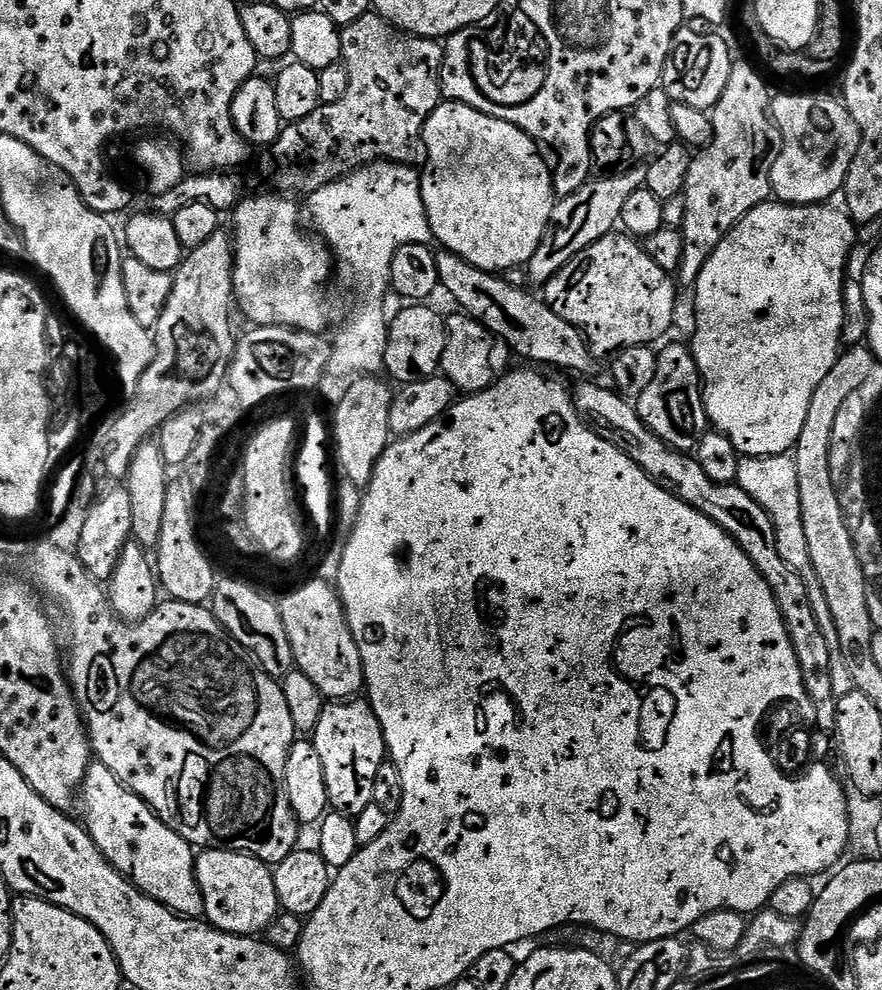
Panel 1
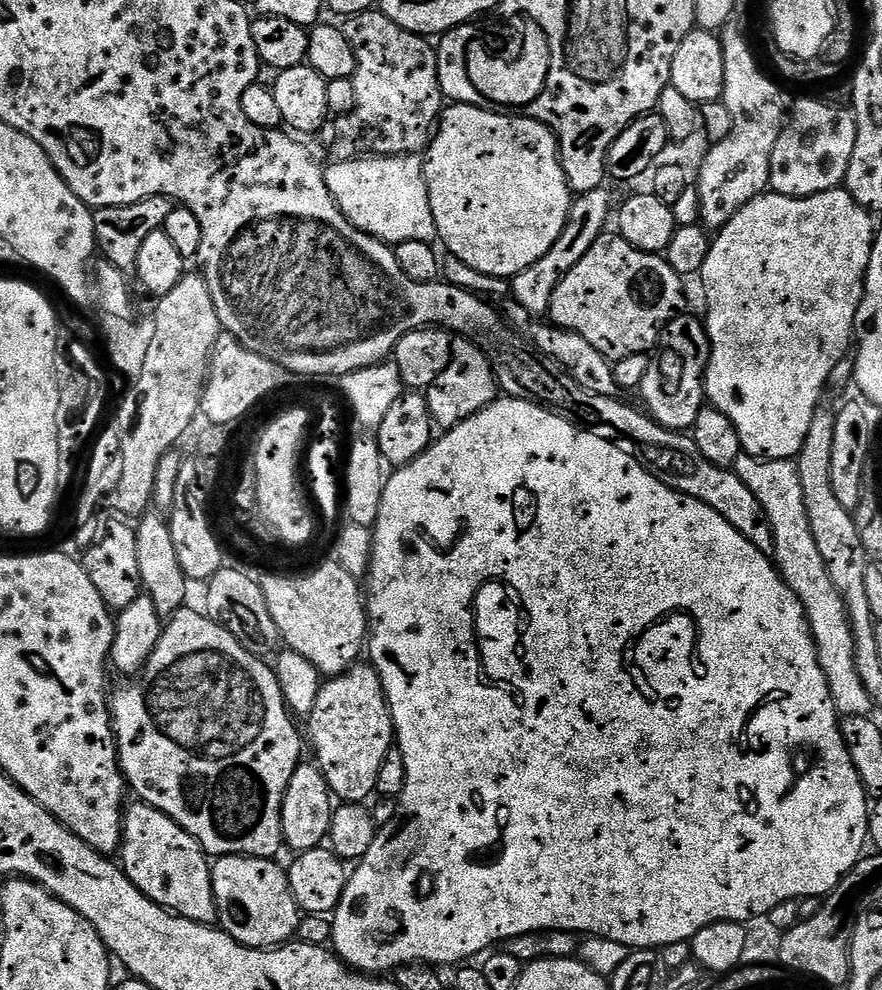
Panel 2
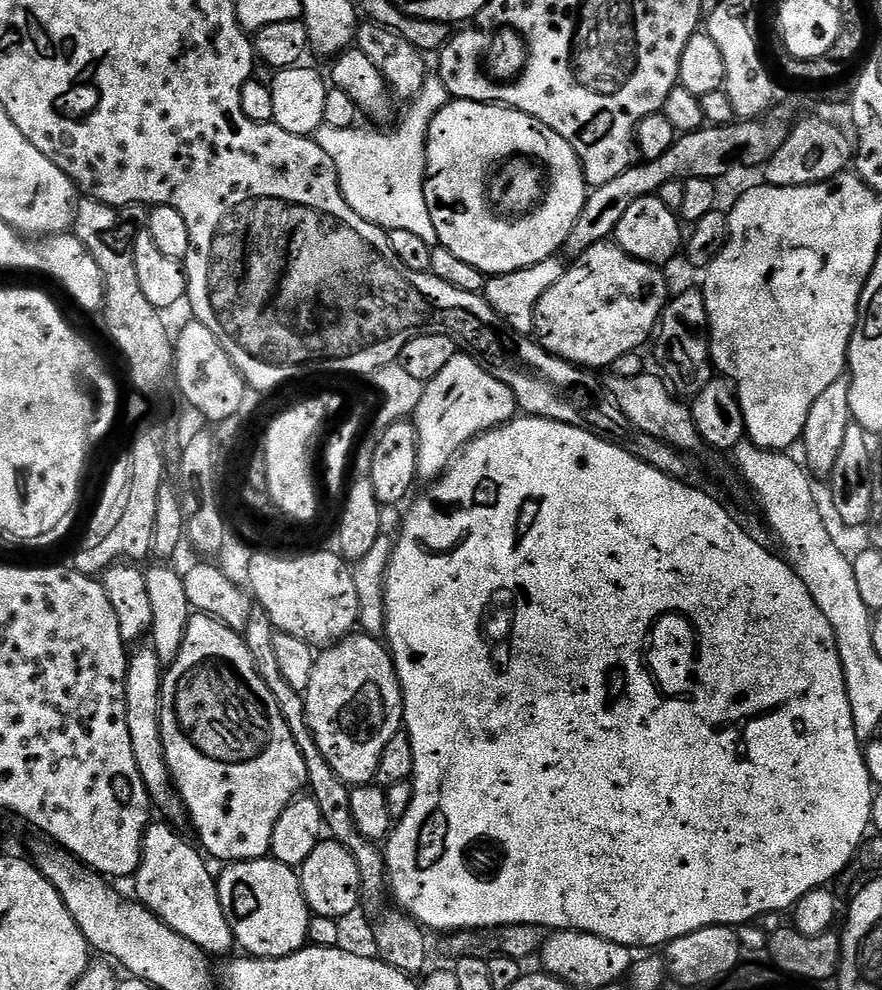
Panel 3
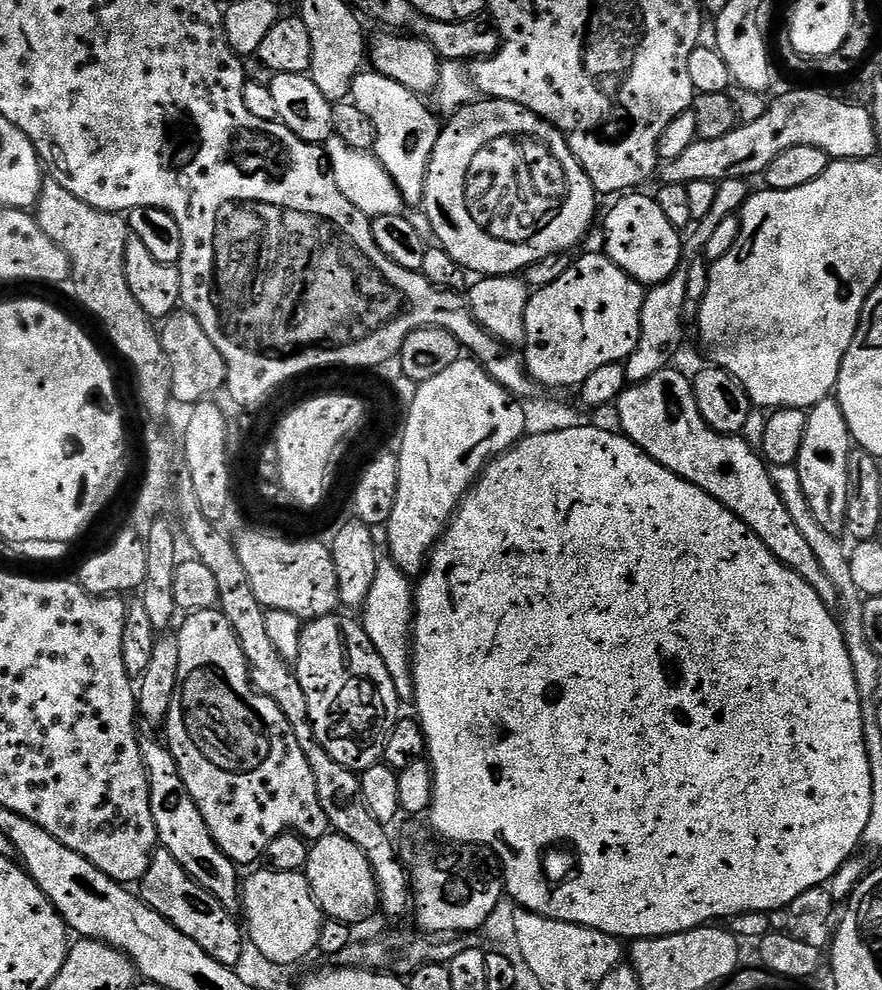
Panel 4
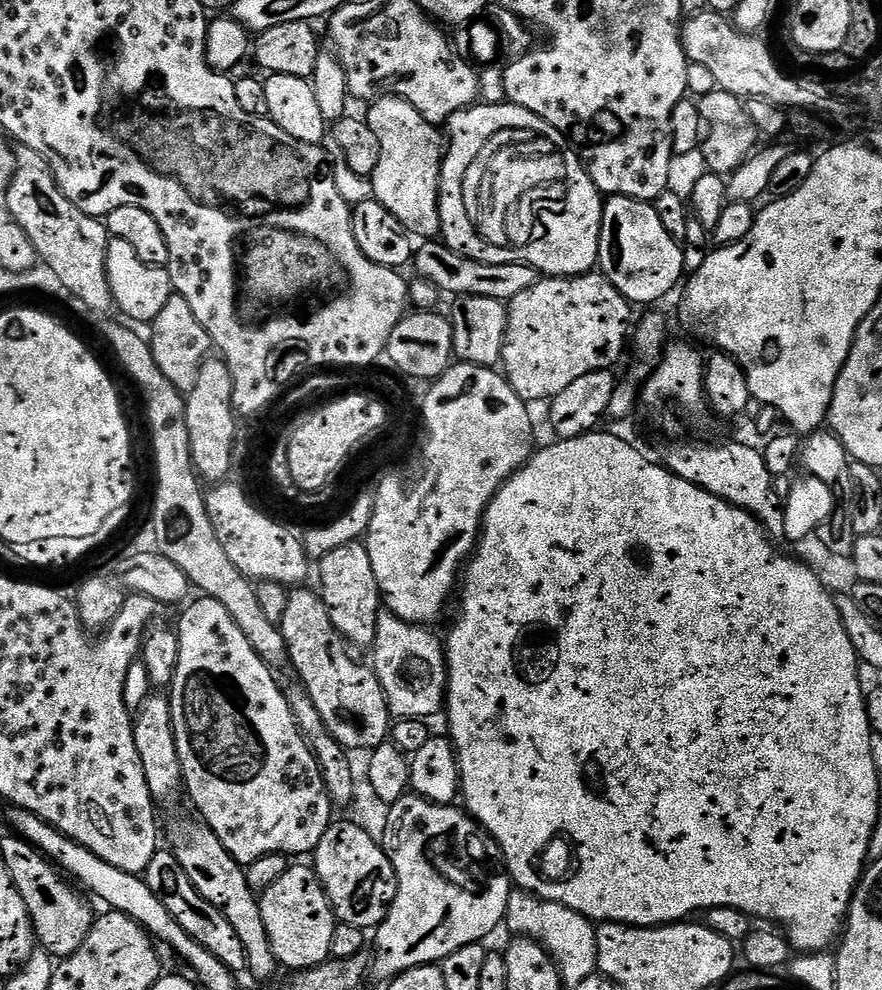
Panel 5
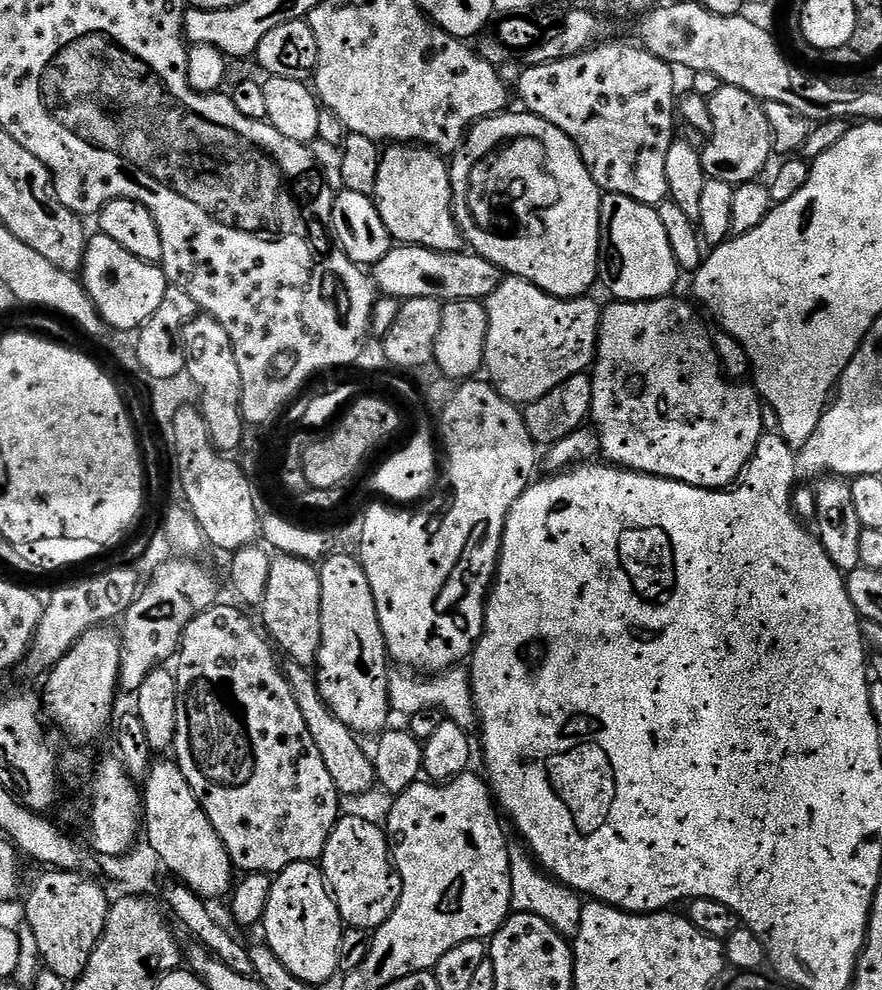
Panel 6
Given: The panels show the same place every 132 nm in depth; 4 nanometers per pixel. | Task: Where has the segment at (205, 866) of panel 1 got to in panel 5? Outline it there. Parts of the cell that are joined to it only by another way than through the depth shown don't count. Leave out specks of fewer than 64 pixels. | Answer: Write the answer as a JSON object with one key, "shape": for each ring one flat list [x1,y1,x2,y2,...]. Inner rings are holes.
{"shape":[[293,863,274,886,262,893,259,901,270,946,283,967,285,964,288,970,314,968,331,957,330,938,334,938,338,921,315,867]]}

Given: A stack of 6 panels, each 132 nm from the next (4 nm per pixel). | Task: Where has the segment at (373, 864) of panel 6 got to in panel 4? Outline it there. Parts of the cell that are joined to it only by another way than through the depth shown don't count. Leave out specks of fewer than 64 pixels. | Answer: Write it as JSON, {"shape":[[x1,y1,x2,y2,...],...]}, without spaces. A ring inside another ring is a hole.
{"shape":[[329,834,315,841,308,850,306,875,312,887,312,897,320,904,320,910,330,920,341,920,349,926,357,926,372,915,377,915,380,900,374,870,366,862,366,854,344,836]]}

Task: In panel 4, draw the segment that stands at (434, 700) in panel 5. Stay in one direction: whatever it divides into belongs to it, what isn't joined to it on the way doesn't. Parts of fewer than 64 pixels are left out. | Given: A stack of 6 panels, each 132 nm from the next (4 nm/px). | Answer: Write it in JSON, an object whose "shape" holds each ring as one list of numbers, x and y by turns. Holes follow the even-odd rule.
{"shape":[[390,558,377,561,374,585,360,612,364,633,386,663,386,670,390,671,390,678,394,681,400,700,411,701,415,697,411,666,411,632,412,621,415,620,414,588,411,579]]}

